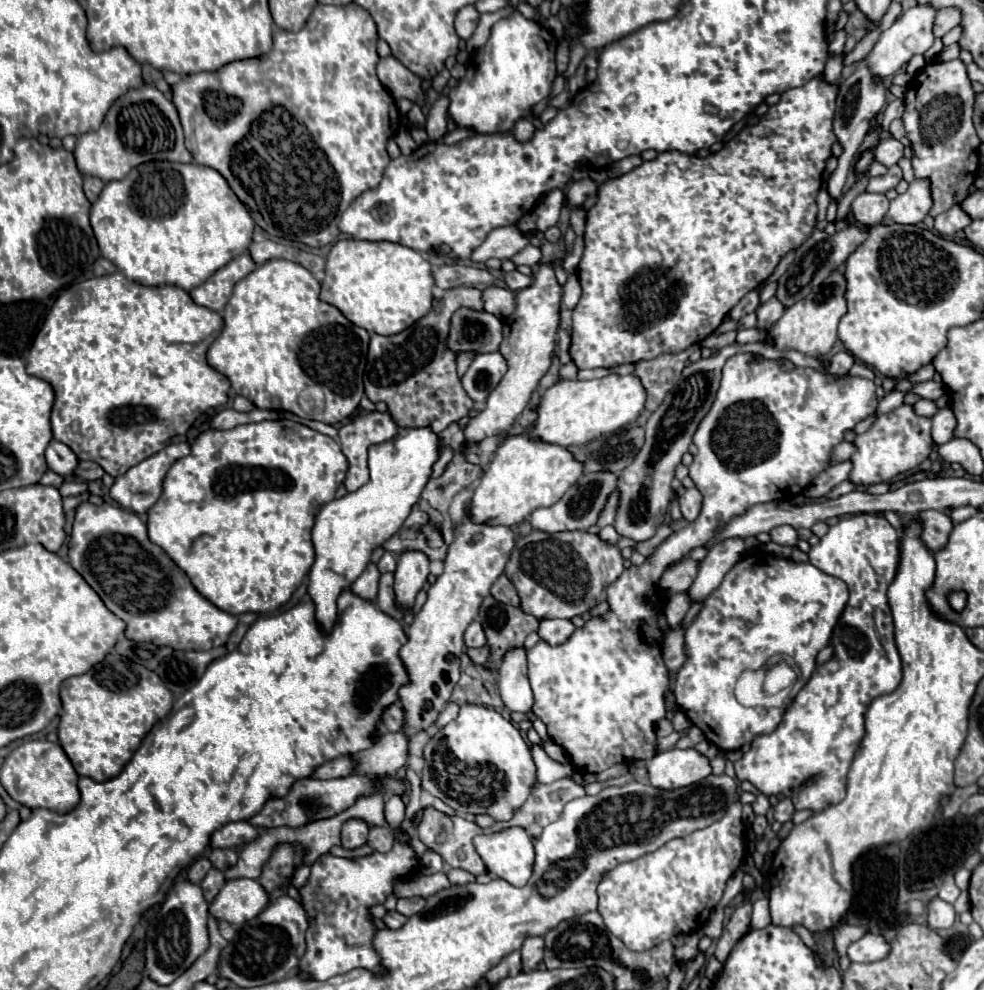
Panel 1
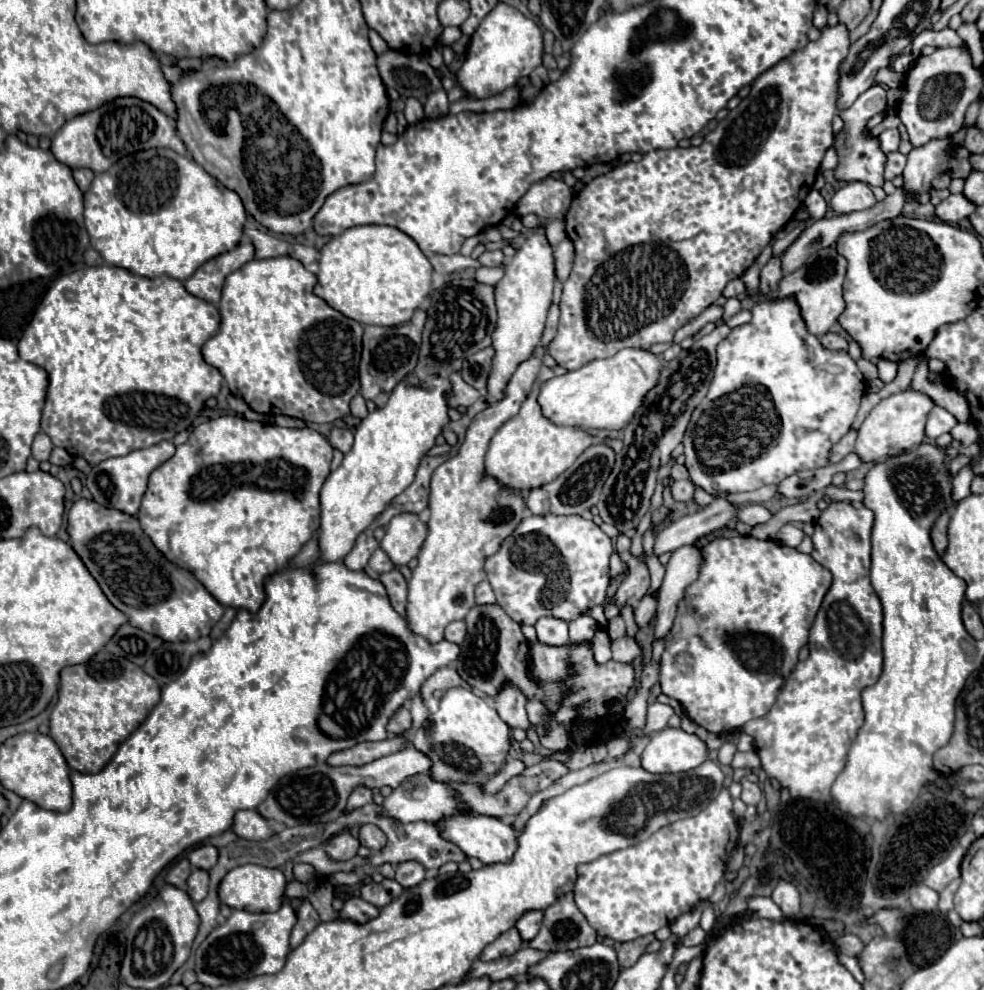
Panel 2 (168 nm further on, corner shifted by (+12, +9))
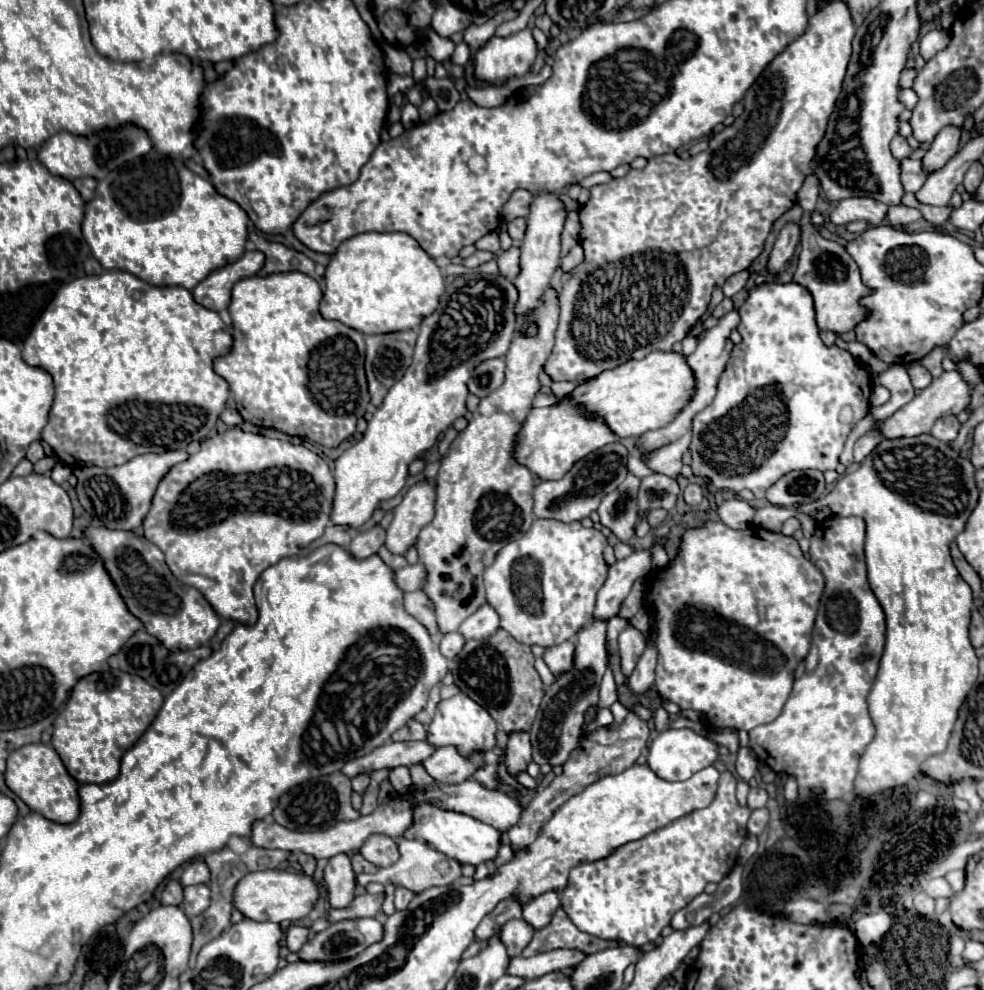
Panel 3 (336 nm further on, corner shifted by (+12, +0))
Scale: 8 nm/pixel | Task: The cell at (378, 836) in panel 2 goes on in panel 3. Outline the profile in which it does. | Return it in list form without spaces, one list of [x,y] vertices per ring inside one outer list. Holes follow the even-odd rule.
[[[372,834],[370,838],[366,838],[364,846],[360,848],[360,854],[378,868],[392,866],[400,858],[398,838],[390,838],[384,834]]]

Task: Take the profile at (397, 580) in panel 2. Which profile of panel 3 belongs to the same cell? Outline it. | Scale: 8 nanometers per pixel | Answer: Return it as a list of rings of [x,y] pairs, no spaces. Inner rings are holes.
[[[408,592],[404,594],[404,606],[406,610],[420,622],[426,626],[426,630],[436,638],[440,636],[438,632],[438,624],[436,624],[436,614],[434,614],[434,604],[430,602],[430,598],[426,596],[426,592]]]

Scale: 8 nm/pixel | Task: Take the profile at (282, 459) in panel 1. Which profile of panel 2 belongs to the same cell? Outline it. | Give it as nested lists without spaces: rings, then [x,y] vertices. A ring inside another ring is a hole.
[[[224,415],[218,419],[210,419],[210,421],[194,427],[188,441],[176,447],[174,457],[170,457],[158,469],[154,469],[154,473],[150,475],[150,481],[148,481],[148,489],[142,497],[138,521],[144,529],[144,533],[152,539],[152,543],[166,555],[166,559],[176,563],[178,567],[194,573],[194,577],[198,577],[198,581],[202,581],[202,585],[208,589],[208,593],[218,603],[234,607],[234,609],[248,609],[250,613],[256,613],[262,607],[262,601],[266,599],[266,591],[264,591],[266,579],[270,575],[280,573],[288,565],[288,561],[302,549],[302,545],[316,535],[316,529],[320,525],[318,493],[320,493],[322,483],[326,481],[328,473],[330,473],[332,453],[334,453],[334,449],[328,443],[328,439],[310,427],[290,429],[290,427],[278,427],[278,425],[264,425],[260,421],[248,421],[248,419],[238,417],[238,415]]]

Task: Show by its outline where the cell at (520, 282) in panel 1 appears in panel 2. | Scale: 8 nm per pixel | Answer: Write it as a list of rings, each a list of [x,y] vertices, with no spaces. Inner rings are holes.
[[[484,251],[478,261],[484,267],[500,267],[500,265],[504,265],[506,257],[502,255],[502,251]]]

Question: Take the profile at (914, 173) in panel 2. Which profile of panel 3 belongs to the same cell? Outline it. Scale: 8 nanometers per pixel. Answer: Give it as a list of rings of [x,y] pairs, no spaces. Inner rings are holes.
[[[944,126],[938,136],[932,142],[932,148],[924,156],[924,168],[926,170],[940,170],[956,152],[960,146],[962,128],[958,126]]]

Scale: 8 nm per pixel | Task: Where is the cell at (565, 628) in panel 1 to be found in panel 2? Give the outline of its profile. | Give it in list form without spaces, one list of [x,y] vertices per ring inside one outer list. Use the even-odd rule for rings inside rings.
[[[542,617],[536,621],[538,641],[546,645],[564,645],[568,641],[568,625],[556,617]]]

